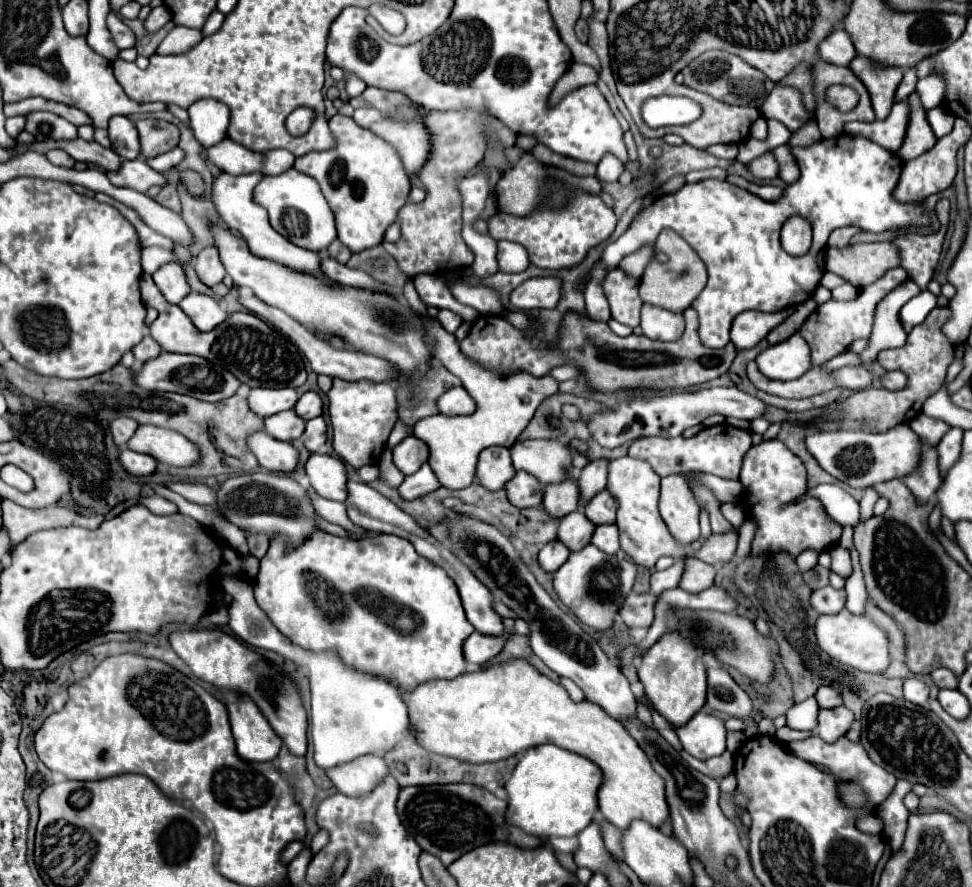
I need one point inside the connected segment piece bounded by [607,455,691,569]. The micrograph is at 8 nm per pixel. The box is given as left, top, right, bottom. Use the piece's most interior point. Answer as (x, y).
(644, 535)

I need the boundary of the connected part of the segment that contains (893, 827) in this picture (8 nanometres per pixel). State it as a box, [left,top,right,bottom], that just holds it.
[877,779,911,853]

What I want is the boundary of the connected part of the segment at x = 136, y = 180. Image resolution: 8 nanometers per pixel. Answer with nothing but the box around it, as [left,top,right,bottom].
[107,159,165,193]

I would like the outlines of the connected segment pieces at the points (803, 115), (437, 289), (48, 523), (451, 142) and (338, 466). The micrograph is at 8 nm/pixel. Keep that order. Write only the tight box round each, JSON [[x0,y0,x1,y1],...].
[[759,83,815,131],[417,275,479,321],[3,499,105,545],[349,87,517,277],[305,453,347,499]]

